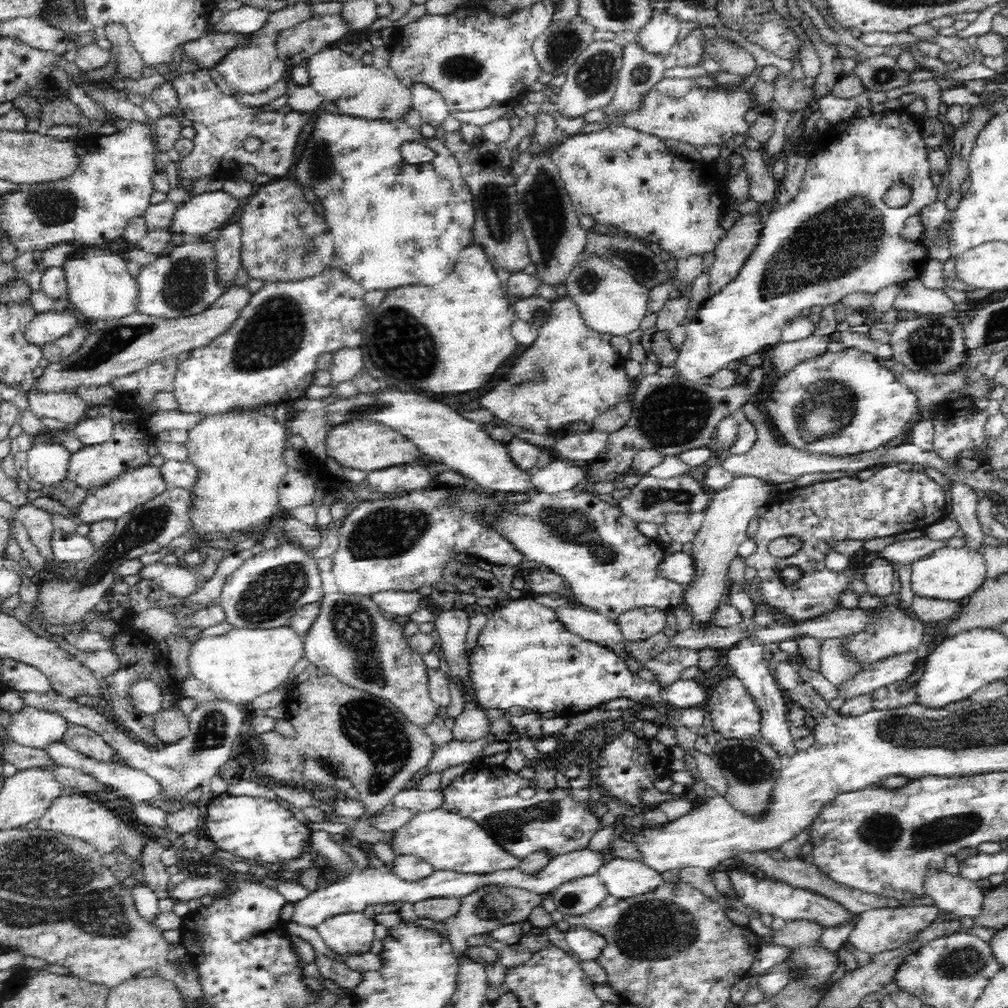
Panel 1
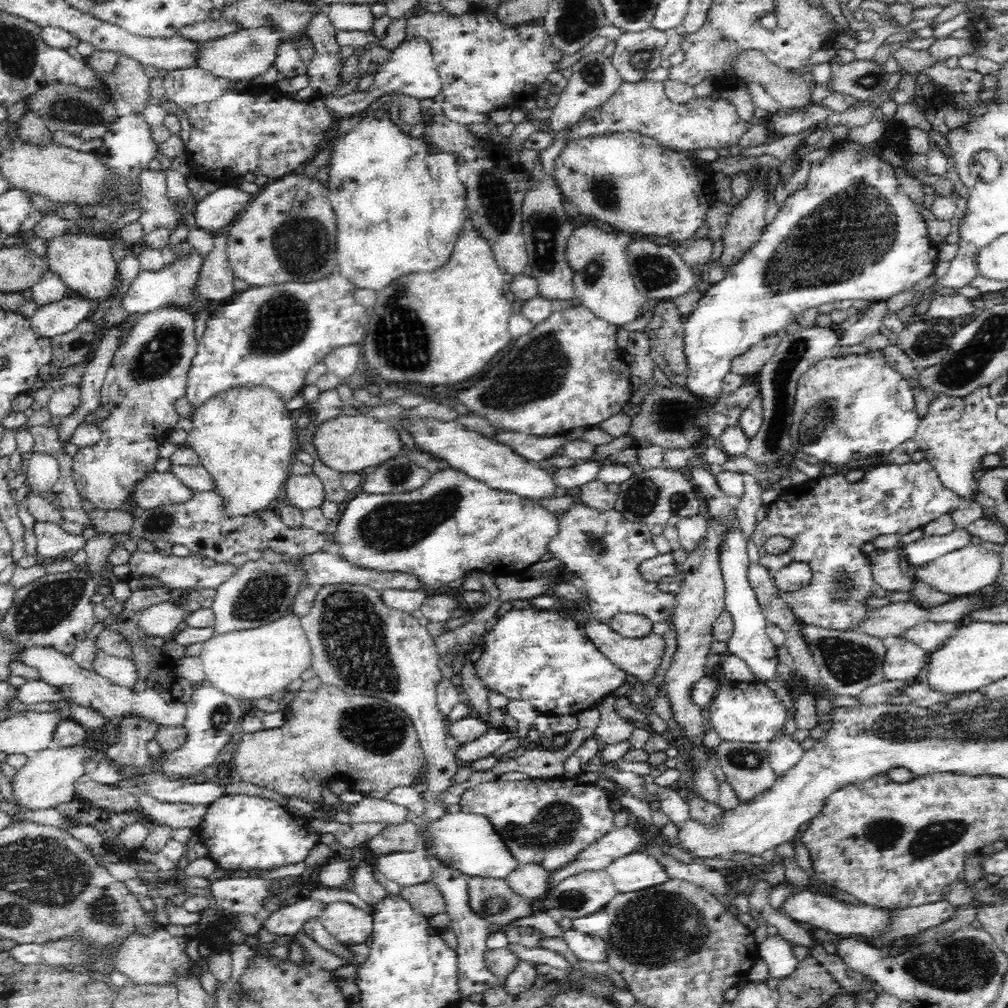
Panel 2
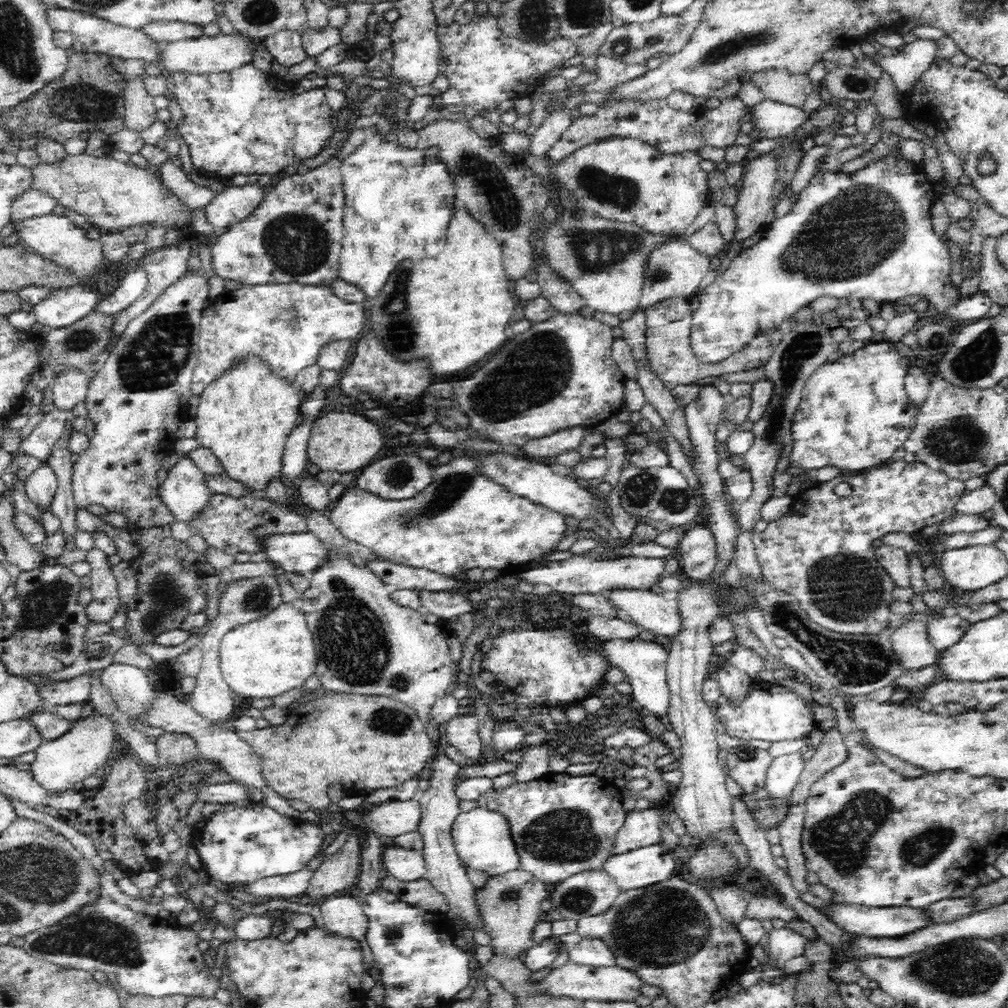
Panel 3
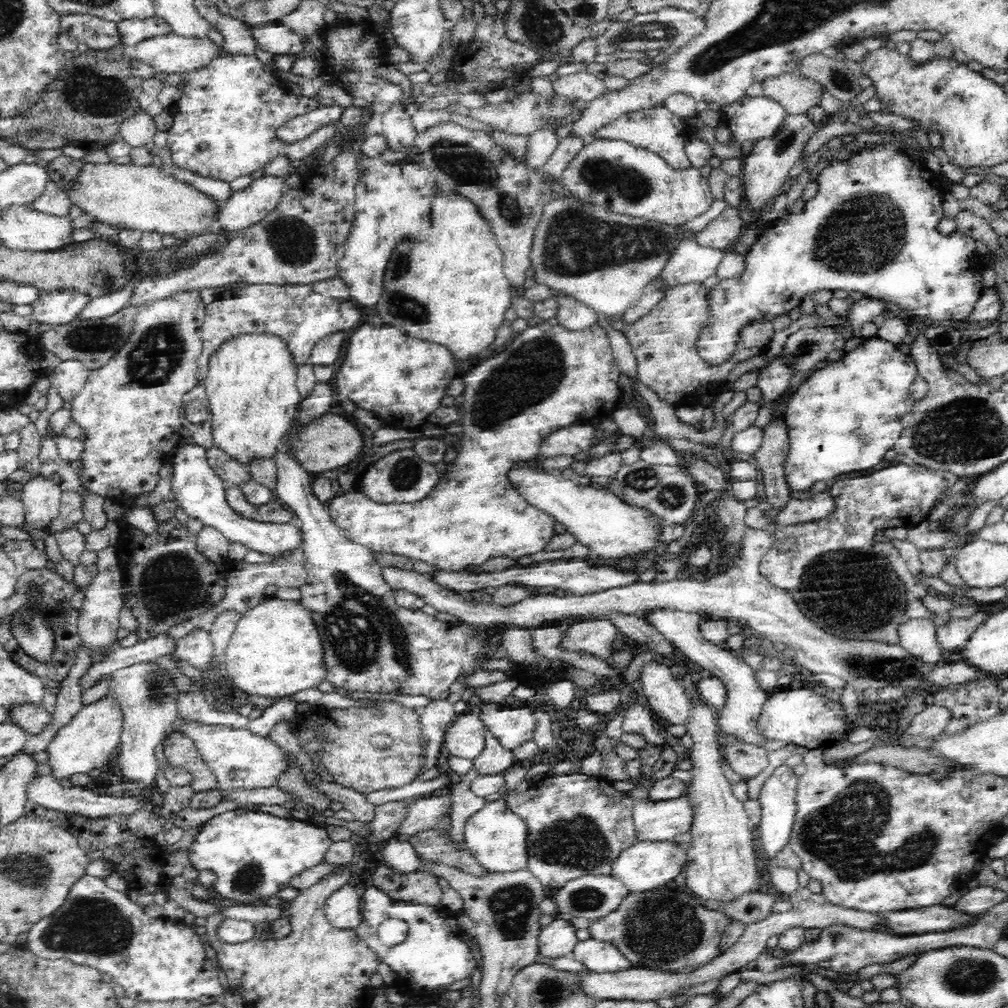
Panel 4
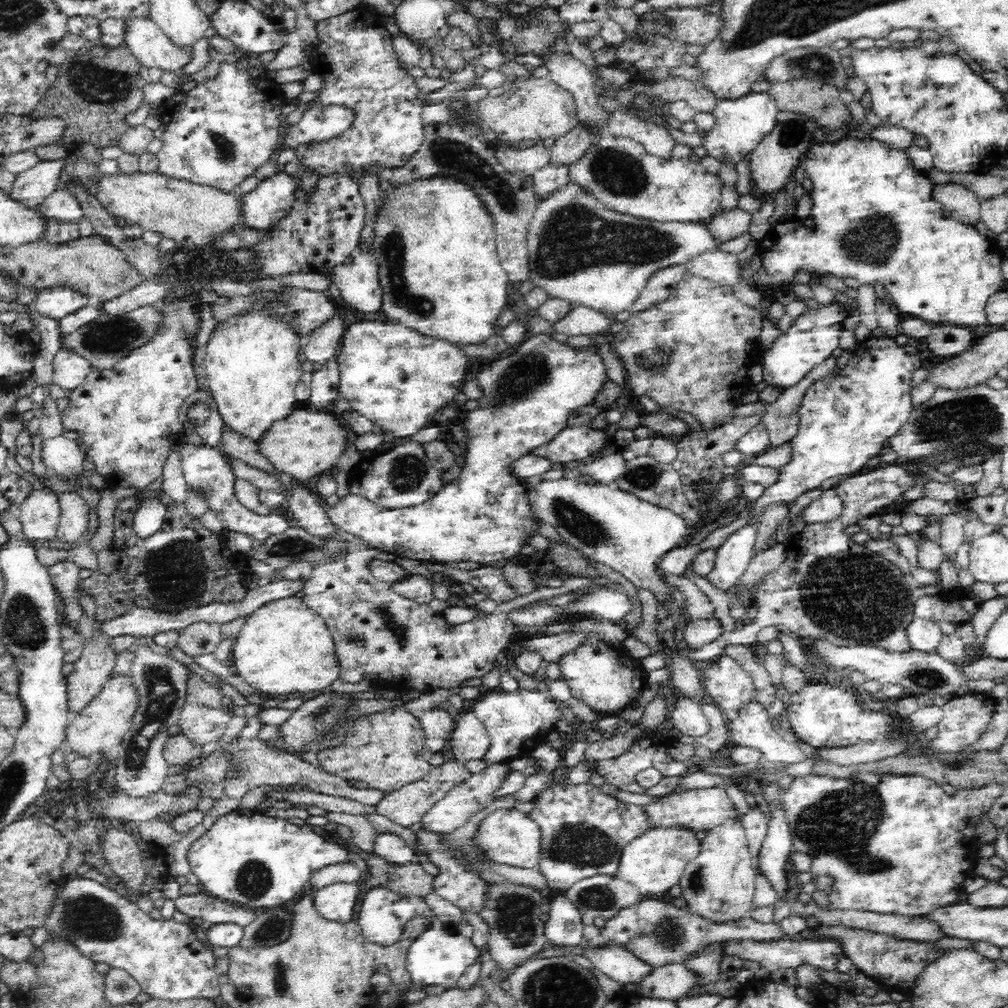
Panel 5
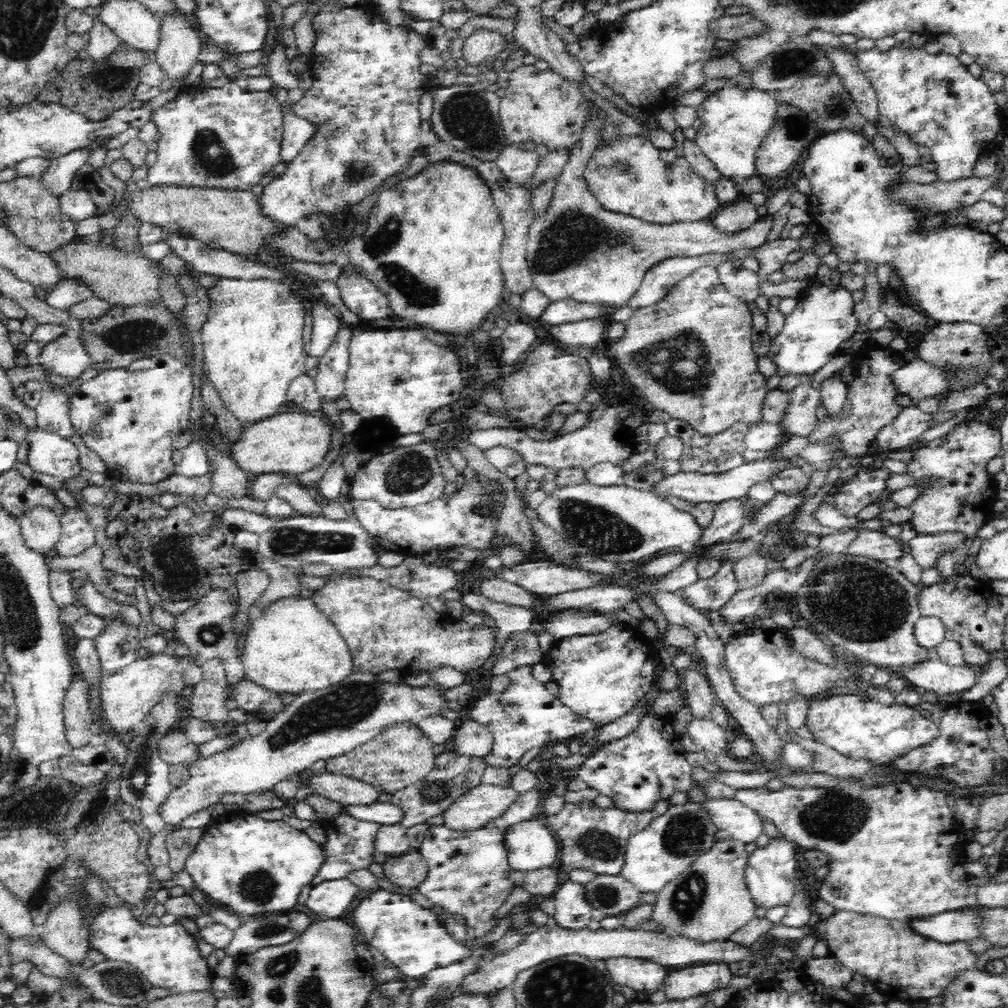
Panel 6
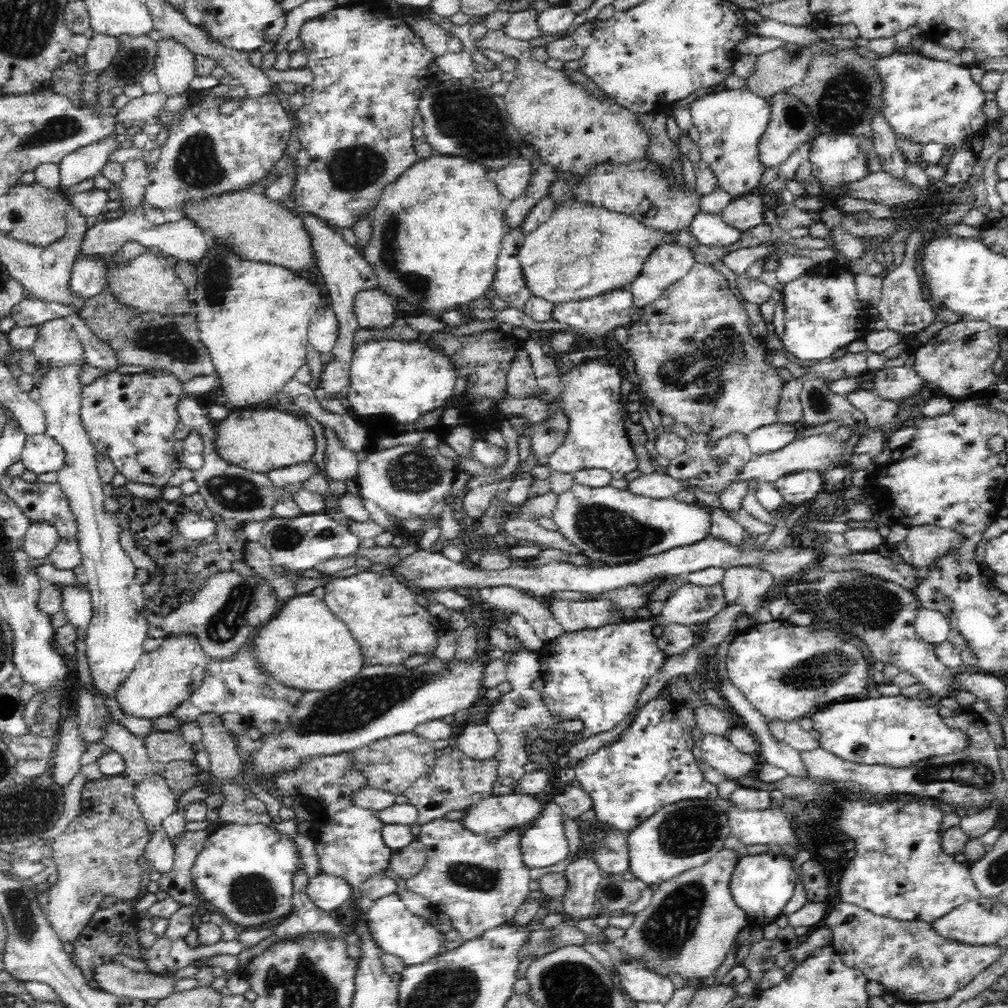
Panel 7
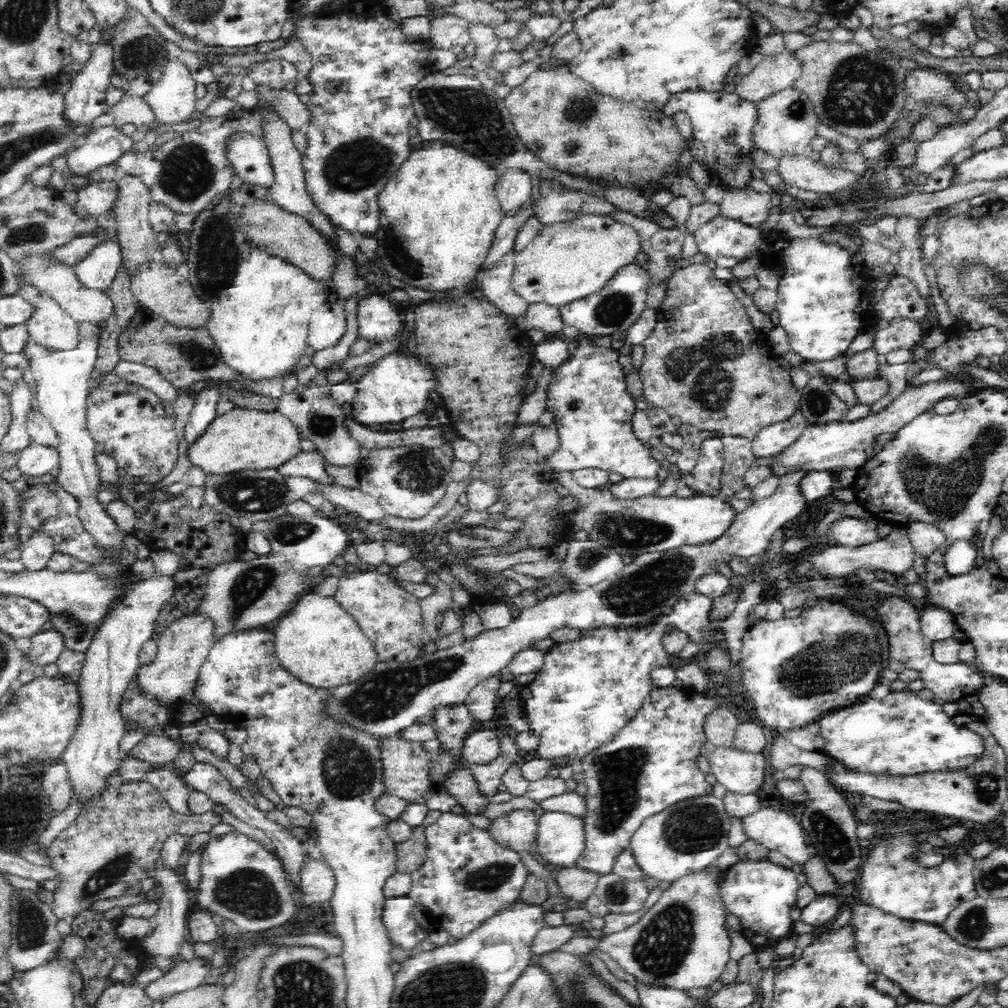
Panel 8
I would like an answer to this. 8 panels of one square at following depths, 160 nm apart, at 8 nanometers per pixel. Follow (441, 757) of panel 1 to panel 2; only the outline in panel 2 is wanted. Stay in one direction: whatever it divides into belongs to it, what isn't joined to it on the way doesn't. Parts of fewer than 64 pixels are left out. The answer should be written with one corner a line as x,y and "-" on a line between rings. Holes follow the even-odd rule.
492,726
486,734
480,736
472,742
462,743
453,753
455,759
459,762
472,762
478,758
486,758
496,749
506,742
509,738
515,736
503,728

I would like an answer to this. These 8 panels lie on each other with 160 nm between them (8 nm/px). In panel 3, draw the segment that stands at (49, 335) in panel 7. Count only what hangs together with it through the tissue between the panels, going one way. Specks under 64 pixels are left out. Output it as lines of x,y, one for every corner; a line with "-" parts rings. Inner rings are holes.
69,368
60,373
49,386
54,409
70,411
78,403
85,401
89,390
89,380
90,377
76,368

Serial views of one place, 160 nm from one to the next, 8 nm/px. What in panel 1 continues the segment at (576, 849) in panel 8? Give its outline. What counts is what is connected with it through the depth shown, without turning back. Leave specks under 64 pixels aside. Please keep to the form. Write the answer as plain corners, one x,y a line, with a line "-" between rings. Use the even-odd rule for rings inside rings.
442,807
419,811
404,826
397,828
392,836
392,848
398,856
414,856
426,861
434,870
453,870
462,874
486,874
498,870
516,868
520,859
508,854
480,825
473,820
464,818

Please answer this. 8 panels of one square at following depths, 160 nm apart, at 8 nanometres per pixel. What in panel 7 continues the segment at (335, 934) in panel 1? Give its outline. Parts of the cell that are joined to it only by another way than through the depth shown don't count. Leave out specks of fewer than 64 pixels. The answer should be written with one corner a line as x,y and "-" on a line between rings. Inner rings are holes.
319,873
308,884
307,896
320,911
330,913
353,898
353,887
346,880

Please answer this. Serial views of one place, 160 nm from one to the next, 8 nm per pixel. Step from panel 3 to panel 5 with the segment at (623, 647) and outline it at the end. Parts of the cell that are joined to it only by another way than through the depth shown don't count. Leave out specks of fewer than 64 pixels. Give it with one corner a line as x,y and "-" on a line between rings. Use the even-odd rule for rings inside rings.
682,693
674,694
672,706
674,708
669,720
672,721
673,728
677,728
681,734
700,738
709,732
709,721
702,713
702,704
696,699
688,698

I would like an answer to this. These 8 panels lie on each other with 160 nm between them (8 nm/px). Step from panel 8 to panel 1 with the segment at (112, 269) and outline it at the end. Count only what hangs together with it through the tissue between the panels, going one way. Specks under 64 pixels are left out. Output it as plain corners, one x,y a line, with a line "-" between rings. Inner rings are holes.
71,309
68,312
36,314
35,319
24,331
25,339
34,346
42,347
66,336
78,324
78,316
76,317
73,312

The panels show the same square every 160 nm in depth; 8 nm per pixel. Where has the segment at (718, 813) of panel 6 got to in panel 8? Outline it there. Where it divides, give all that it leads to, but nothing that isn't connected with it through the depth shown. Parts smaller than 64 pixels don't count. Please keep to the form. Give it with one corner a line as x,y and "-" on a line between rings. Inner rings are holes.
768,802
741,819
747,840
753,840
770,851
778,850
794,864
803,866
811,857
805,830
786,810
774,808

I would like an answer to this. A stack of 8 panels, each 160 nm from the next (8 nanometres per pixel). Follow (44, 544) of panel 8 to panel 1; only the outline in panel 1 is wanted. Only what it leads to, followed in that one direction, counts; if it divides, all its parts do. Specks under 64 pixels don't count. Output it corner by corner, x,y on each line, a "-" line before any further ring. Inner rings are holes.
42,440
27,452
28,473
35,481
52,486
66,479
73,454
62,442

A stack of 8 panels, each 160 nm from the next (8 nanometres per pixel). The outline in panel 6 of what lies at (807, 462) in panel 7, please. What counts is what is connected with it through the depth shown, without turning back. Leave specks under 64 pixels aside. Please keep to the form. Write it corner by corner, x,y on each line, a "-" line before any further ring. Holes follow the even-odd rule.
768,458
746,462
743,466
732,468
721,474
699,474
696,472
681,472
667,476
662,482
656,484
654,493
658,496
672,495
691,503
710,502
718,504
726,500
746,499
748,489
757,482
766,481
772,474
778,474
780,470
790,467
786,463
772,463

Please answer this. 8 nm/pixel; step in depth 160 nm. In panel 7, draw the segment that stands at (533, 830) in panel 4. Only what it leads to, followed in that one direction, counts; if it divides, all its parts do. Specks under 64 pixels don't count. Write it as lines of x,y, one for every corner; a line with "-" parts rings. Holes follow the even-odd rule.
603,820
590,822
580,833
582,855
594,861
594,865
608,875
621,876
629,869
628,829
612,827

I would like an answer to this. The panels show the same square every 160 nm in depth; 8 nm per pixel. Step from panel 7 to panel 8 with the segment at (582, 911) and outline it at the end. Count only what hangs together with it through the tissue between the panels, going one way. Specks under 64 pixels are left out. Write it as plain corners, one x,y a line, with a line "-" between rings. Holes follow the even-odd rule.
657,687
644,697
642,706
632,720
625,724
614,740
581,758
586,784
585,845
574,867
592,873
598,879
613,873
614,859
629,844
636,829
644,819
686,799
696,796
712,795
713,788
698,769
696,758
700,748
707,741
703,729
705,714
720,703
705,693
682,687

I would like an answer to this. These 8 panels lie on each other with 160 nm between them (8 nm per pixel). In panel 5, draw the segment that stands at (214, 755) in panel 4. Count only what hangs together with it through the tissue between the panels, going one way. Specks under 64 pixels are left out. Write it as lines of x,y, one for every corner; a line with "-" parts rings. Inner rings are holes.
238,735
228,742
222,742
222,746
217,750
225,756
225,760
231,769
223,776
221,785
223,786
223,795
217,798
208,812
203,813
202,820
187,830
176,842
171,842
164,847
166,852
166,867
169,869
171,877
186,876
191,872
191,862
188,860
188,850
190,846
204,836
204,833
220,818
220,816
228,814
236,810
242,796
248,794
254,788
264,788
264,786
290,786
290,784
306,785
306,788
319,793
329,794
332,796
340,796
351,798
360,804
368,806
376,806
386,794
381,790
372,790
365,788
348,780
334,776
330,772
323,770
322,767
314,767
307,761
304,761
300,754
290,753
284,749
280,749
270,743
270,741
259,740
258,737
244,738

